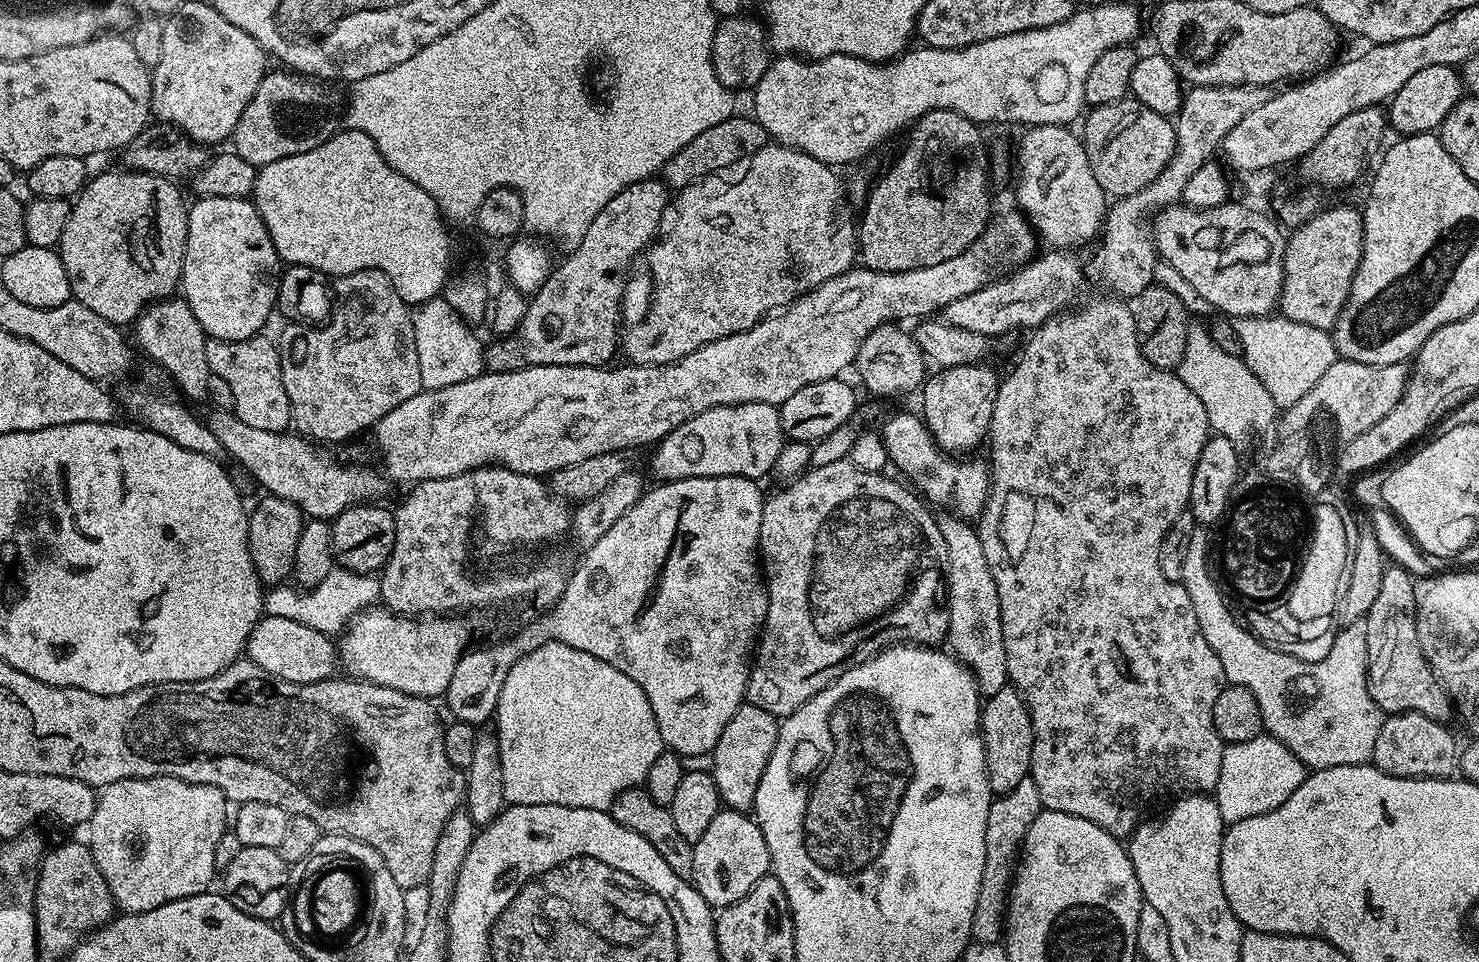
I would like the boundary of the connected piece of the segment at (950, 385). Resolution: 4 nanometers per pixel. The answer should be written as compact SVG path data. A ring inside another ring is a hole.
M988 362L967 364L966 366L954 366L942 368L932 373L925 379L922 385L924 392L924 412L922 419L924 425L930 430L930 434L936 440L936 444L949 454L968 454L971 448L976 448L980 443L988 440L988 427L994 414L994 398L998 398L1001 377L996 376L994 369Z

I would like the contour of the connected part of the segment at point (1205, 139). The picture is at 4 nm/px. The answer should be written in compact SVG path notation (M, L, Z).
M1231 84L1230 86L1189 87L1174 120L1176 152L1150 186L1129 196L1119 197L1104 217L1103 229L1091 249L1088 276L1096 284L1109 288L1116 298L1134 298L1154 282L1154 266L1158 259L1154 235L1154 217L1170 204L1183 197L1186 182L1198 171L1198 166L1209 163L1221 151L1226 134L1262 102L1274 95L1271 87L1262 84Z

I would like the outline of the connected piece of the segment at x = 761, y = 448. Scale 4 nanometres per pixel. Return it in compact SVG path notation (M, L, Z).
M750 402L727 404L702 410L666 434L651 449L652 470L656 480L685 480L699 476L744 476L759 481L776 464L786 437L780 409L774 404Z

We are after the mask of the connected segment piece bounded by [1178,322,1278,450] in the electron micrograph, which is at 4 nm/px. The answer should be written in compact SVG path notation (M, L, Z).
M1196 322L1189 323L1186 338L1186 354L1178 369L1178 375L1194 394L1206 406L1208 427L1215 435L1230 438L1234 446L1247 450L1252 444L1252 435L1256 428L1264 428L1275 421L1278 416L1278 405L1270 398L1270 390L1258 382L1258 378L1244 364L1240 356L1226 354L1222 346L1214 342L1211 331Z

